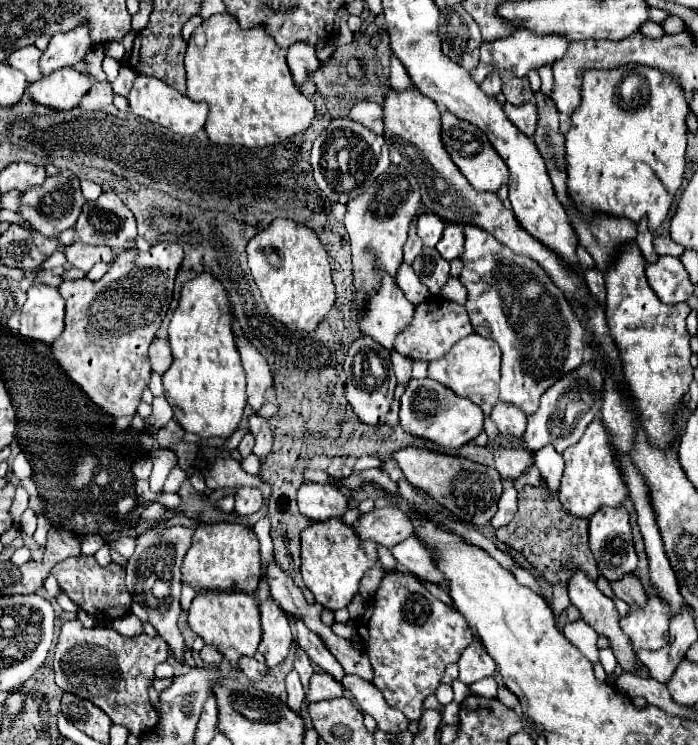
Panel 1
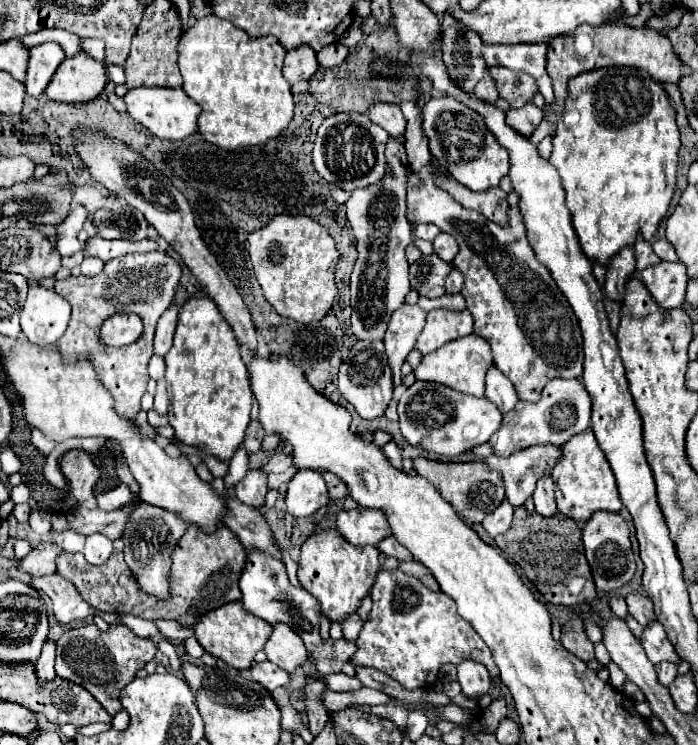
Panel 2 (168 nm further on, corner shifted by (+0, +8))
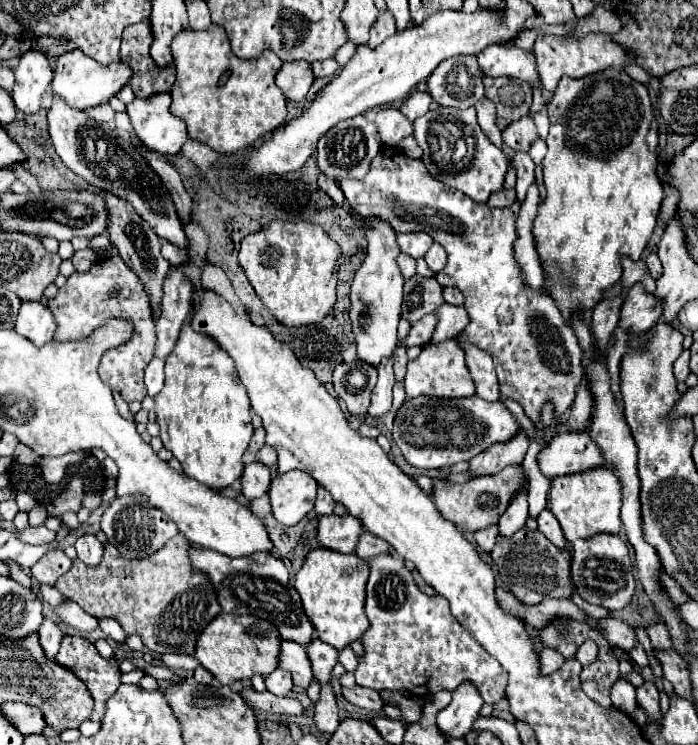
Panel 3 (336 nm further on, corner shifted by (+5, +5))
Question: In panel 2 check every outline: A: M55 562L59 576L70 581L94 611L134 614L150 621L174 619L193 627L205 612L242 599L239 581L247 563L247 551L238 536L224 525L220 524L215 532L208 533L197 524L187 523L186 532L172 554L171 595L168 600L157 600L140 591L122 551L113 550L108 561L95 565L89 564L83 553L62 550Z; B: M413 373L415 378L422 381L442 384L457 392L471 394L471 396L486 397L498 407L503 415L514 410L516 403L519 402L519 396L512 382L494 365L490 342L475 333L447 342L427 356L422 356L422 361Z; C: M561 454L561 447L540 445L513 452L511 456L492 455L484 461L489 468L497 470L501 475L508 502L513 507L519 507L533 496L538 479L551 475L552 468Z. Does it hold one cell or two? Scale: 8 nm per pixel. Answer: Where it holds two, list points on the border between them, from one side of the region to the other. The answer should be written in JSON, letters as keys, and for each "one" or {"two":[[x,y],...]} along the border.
{"A":"one","B":{"two":[[493,364],[487,370],[484,378],[485,396]]},"C":"one"}

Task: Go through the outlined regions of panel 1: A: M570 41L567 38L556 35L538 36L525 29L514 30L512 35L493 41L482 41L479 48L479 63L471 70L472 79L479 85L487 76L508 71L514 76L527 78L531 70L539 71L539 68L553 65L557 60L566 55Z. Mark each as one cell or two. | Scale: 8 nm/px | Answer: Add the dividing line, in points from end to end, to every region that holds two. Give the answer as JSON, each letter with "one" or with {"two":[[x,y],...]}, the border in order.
{"A":"one"}

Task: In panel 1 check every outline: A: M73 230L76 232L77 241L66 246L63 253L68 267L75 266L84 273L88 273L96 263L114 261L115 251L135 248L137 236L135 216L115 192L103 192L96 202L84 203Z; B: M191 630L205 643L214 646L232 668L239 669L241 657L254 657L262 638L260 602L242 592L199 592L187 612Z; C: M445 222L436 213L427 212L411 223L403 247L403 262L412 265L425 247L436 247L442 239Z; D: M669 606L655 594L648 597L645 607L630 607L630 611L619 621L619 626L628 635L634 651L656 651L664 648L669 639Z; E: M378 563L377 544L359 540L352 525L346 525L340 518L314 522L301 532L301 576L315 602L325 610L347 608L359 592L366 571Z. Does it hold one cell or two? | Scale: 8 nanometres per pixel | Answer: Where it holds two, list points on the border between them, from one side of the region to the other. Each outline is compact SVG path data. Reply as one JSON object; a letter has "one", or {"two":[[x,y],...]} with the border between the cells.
{"A":{"two":[[77,241],[88,244],[107,245],[114,251]]},"B":"one","C":{"two":[[414,221],[417,236],[424,247]]},"D":"one","E":"one"}

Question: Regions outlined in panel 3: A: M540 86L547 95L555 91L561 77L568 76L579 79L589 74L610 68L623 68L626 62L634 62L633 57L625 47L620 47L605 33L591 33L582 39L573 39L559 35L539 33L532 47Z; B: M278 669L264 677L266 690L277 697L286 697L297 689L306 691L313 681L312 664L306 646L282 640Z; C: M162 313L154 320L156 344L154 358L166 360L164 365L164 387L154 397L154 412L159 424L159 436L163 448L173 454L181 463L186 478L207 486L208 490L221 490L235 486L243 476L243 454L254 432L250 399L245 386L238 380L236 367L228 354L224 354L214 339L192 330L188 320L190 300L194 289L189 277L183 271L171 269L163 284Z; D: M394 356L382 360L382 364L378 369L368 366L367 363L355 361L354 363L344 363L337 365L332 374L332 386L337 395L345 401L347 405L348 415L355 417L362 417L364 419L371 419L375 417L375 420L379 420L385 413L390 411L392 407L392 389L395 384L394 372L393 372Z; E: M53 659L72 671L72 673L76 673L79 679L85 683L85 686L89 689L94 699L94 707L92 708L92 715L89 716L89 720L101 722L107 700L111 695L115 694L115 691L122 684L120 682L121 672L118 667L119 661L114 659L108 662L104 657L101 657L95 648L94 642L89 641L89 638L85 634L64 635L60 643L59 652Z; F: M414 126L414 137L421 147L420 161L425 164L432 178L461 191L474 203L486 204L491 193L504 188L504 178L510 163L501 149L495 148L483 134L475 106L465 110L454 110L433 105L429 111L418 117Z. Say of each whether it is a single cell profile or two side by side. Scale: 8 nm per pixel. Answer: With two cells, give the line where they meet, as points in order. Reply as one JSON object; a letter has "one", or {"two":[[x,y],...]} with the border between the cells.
{"A":"one","B":{"two":[[278,668],[284,668],[291,675],[295,689]]},"C":{"two":[[188,321],[181,326],[176,342],[166,359]]},"D":{"two":[[377,369],[377,380],[369,395],[370,402],[366,410],[367,418]]},"E":"one","F":"one"}

